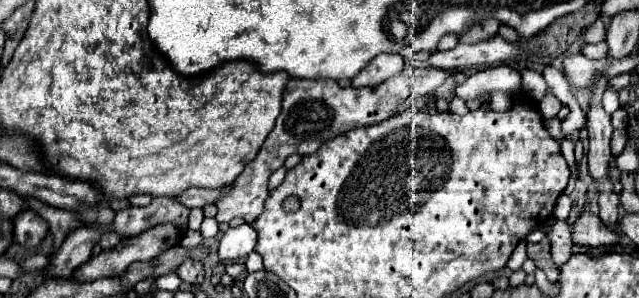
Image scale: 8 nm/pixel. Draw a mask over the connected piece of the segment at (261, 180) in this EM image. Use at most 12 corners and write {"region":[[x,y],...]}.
{"region":[[405,69],[377,87],[289,79],[257,157],[215,201],[251,223],[269,177],[351,129],[395,115],[447,79]]}

